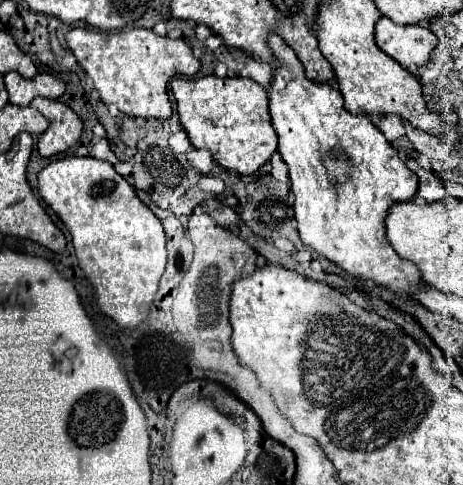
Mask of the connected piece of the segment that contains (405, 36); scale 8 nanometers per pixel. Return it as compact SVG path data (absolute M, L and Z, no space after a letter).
M381 17L377 21L375 41L381 51L411 73L431 61L431 53L437 45L437 37L427 27L397 25L389 17Z

